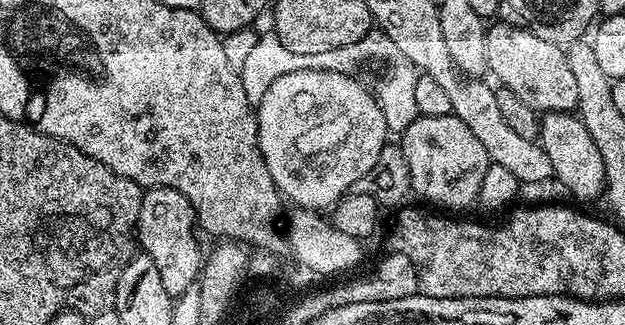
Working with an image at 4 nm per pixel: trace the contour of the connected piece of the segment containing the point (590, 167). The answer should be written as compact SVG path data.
M545 113L540 119L538 141L546 156L550 156L555 181L560 181L574 197L596 198L605 193L606 168L602 164L602 154L598 152L598 144L594 144L590 132L586 132L586 124L582 124L575 113Z

